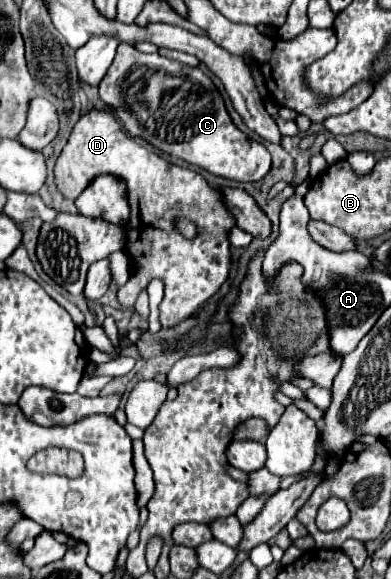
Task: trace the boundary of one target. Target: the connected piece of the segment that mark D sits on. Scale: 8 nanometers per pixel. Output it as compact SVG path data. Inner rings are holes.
M91 110L79 118L57 158L55 186L66 199L76 200L89 182L101 174L119 176L127 184L131 214L123 230L129 234L125 238L125 254L131 258L133 274L129 282L119 288L117 300L123 308L133 308L141 290L145 290L153 278L159 278L165 284L165 296L159 304L159 322L163 330L173 328L191 318L229 278L229 232L235 226L235 218L231 218L221 190L211 186L201 174L169 164L139 146L123 132L121 122L111 112ZM177 220L193 222L197 236L185 238L177 228Z

